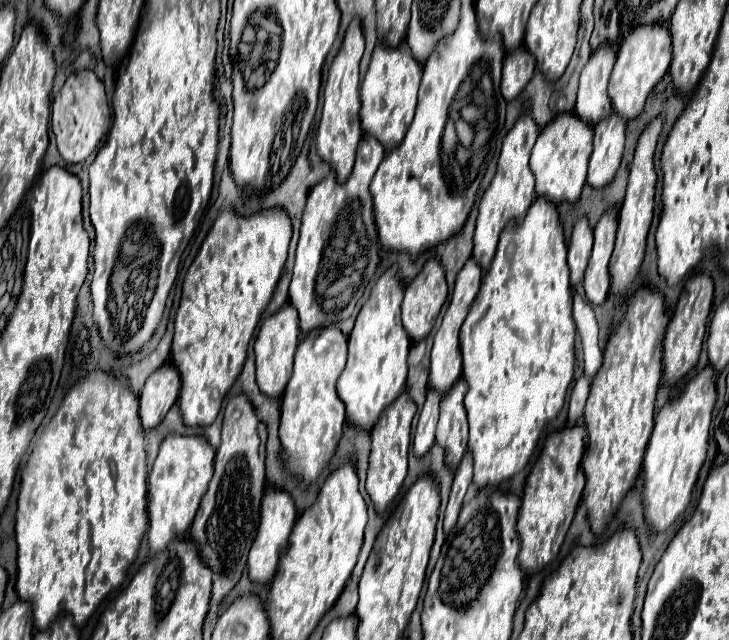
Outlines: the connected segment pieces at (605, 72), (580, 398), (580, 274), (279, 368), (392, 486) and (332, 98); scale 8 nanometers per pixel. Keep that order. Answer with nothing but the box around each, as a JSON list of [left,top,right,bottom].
[[576,45,616,125],[568,375,590,425],[568,217,594,287],[254,303,300,399],[366,391,416,515],[316,19,364,183]]

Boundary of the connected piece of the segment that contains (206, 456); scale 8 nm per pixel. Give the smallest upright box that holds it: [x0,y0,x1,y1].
[148,433,214,553]

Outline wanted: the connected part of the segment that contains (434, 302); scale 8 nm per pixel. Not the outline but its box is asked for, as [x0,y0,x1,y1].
[402,259,446,341]

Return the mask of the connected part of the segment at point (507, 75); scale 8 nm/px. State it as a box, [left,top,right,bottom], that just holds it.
[502,47,536,101]

